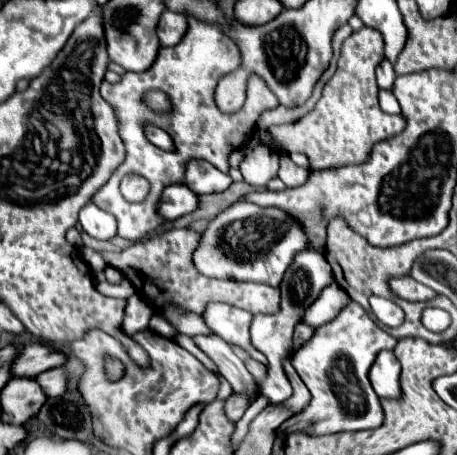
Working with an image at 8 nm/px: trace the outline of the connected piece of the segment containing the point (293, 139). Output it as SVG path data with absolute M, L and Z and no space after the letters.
M362 27L354 31L344 43L338 59L338 71L324 85L316 107L288 125L268 129L268 135L282 151L302 151L310 157L312 169L336 169L346 165L360 165L368 161L372 147L406 127L402 115L388 115L378 105L378 85L374 69L384 55L384 39L380 31Z

